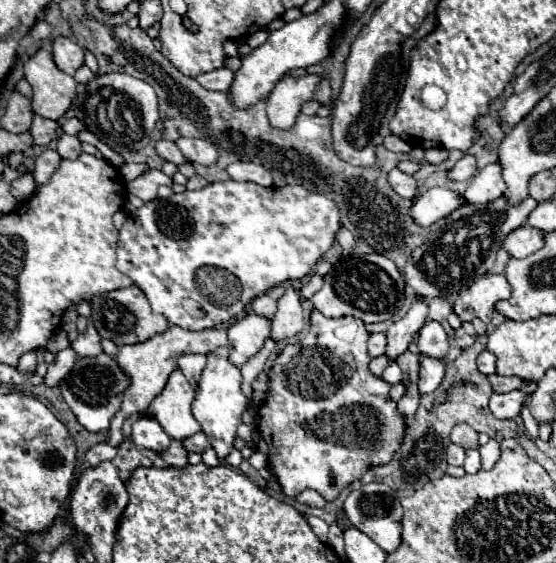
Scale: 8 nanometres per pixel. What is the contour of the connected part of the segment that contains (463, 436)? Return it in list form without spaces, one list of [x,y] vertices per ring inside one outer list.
[[[460,423],[452,429],[452,435],[450,435],[450,441],[464,447],[464,449],[470,449],[470,447],[478,447],[478,433],[468,425],[468,423]]]

